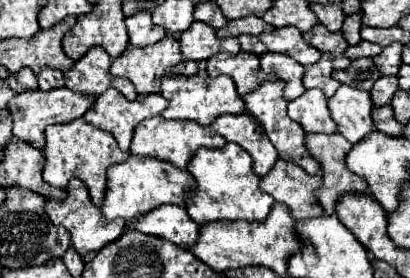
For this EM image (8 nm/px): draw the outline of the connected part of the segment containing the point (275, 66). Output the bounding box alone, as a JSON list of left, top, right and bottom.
[259,52,305,102]

